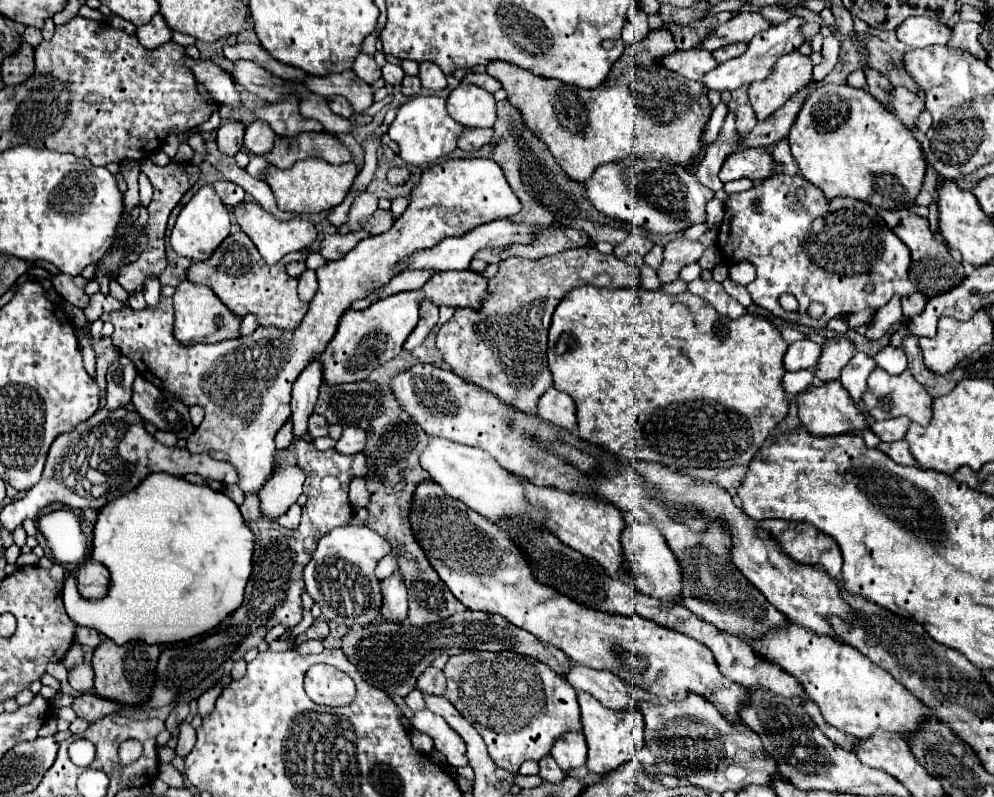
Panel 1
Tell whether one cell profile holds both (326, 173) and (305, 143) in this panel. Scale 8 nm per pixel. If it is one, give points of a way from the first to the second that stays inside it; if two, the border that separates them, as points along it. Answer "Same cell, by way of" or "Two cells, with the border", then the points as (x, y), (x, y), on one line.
Two cells, with the border (270, 165), (286, 169), (291, 168), (296, 162), (307, 160), (308, 158), (321, 158), (335, 165), (352, 161)

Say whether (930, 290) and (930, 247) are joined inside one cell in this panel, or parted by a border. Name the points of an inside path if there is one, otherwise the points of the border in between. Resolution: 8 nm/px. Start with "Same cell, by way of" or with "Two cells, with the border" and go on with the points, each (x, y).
Same cell, by way of (930, 269)

